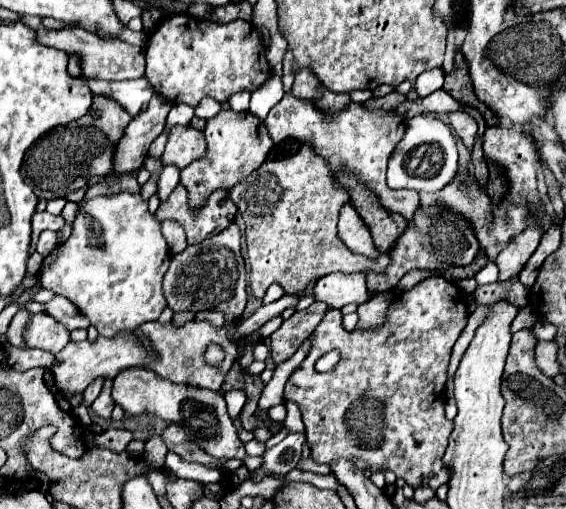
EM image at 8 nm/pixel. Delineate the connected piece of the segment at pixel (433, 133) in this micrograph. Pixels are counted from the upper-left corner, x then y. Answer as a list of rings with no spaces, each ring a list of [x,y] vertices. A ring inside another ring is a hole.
[[[414,116],[406,120],[406,132],[404,138],[394,148],[390,160],[388,160],[388,186],[408,188],[416,192],[440,192],[446,184],[454,180],[458,172],[458,152],[456,152],[456,140],[448,126],[444,126],[434,116]],[[430,170],[430,172],[426,172]]]

